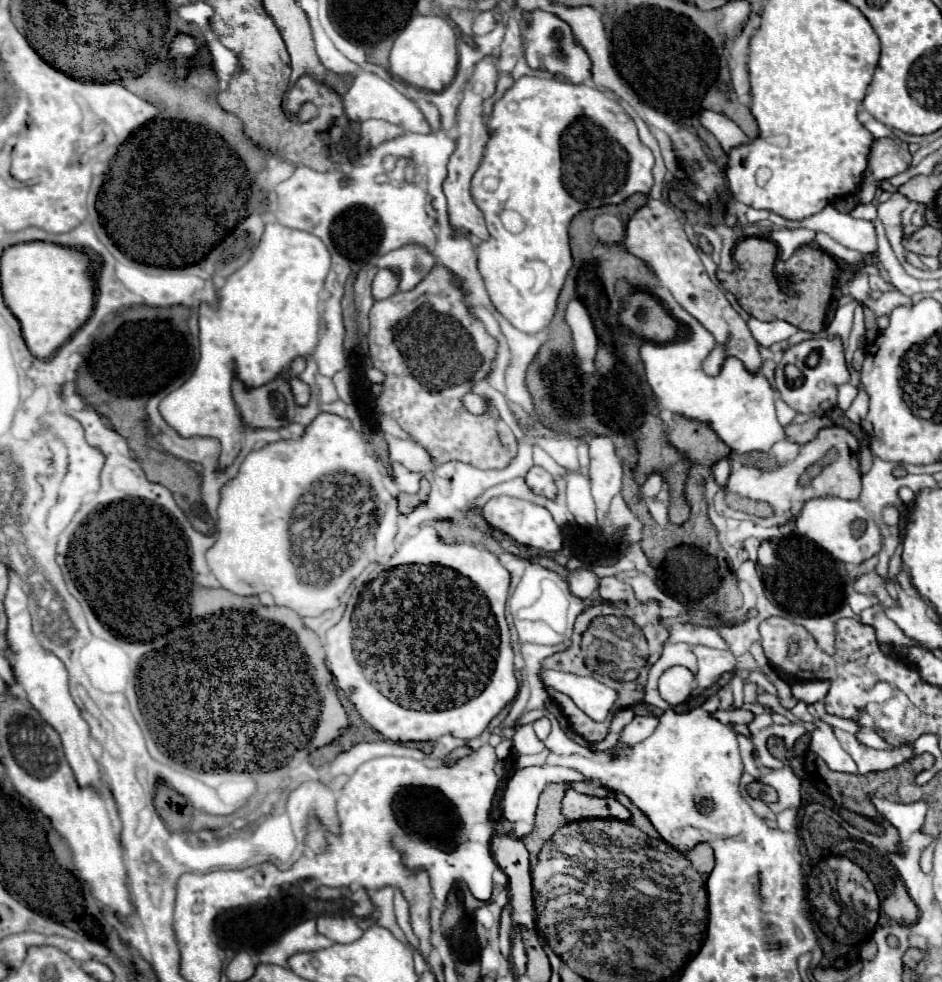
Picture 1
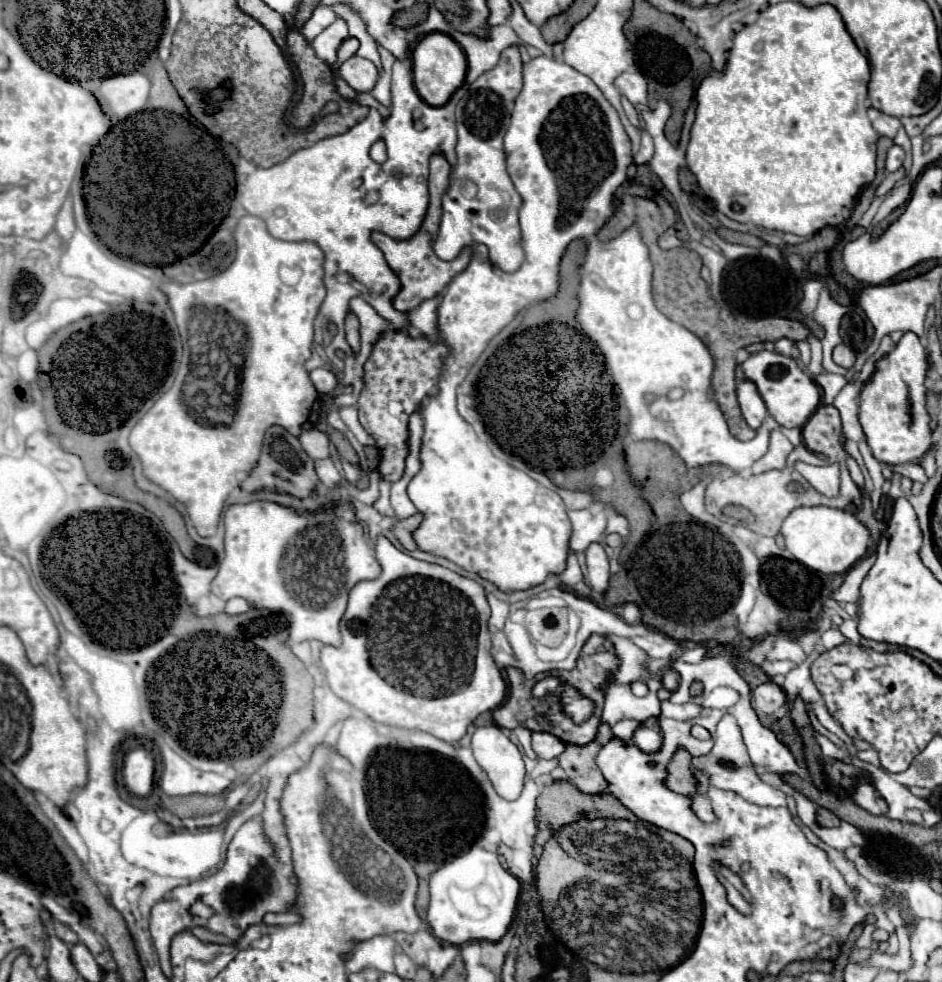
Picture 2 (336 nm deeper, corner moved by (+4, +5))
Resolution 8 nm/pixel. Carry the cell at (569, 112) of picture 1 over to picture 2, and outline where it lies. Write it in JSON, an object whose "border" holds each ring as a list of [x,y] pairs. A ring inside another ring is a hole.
{"border":[[[540,55],[532,61],[528,61],[524,65],[524,87],[520,91],[520,95],[516,97],[516,105],[514,105],[514,111],[512,111],[512,123],[510,123],[510,129],[504,137],[504,149],[508,153],[506,157],[506,163],[508,163],[508,173],[510,173],[510,179],[516,187],[516,191],[520,193],[520,197],[524,199],[522,207],[520,207],[520,227],[522,227],[522,247],[526,251],[526,261],[522,263],[522,267],[514,273],[504,273],[500,269],[496,269],[490,261],[488,261],[488,251],[484,245],[478,245],[474,249],[474,255],[472,255],[472,261],[470,265],[460,273],[456,275],[444,289],[442,293],[442,301],[438,305],[438,339],[436,341],[442,341],[446,347],[448,347],[448,355],[444,357],[444,365],[442,365],[442,371],[440,371],[440,389],[436,391],[436,395],[430,395],[426,401],[422,401],[422,409],[420,409],[420,415],[424,419],[424,437],[422,437],[422,443],[420,443],[420,471],[412,477],[412,481],[408,483],[408,497],[410,501],[416,505],[418,513],[422,515],[422,523],[420,527],[412,533],[414,535],[414,541],[418,543],[418,547],[422,551],[428,551],[428,553],[434,553],[434,555],[440,555],[440,557],[446,557],[450,561],[454,561],[456,565],[460,565],[462,569],[466,571],[472,571],[472,573],[478,573],[482,579],[486,579],[488,583],[492,583],[496,589],[500,591],[526,591],[526,589],[532,589],[536,585],[542,585],[550,575],[560,575],[564,569],[566,569],[566,557],[568,557],[568,541],[570,541],[570,521],[568,521],[568,515],[566,515],[566,507],[564,507],[564,501],[558,497],[556,491],[550,491],[546,489],[544,485],[540,485],[538,481],[534,481],[532,477],[528,477],[524,471],[520,469],[514,469],[510,467],[508,463],[504,463],[502,459],[498,459],[496,455],[492,455],[492,451],[486,447],[486,443],[482,443],[472,425],[466,423],[458,411],[456,411],[456,387],[464,381],[468,369],[474,365],[474,361],[478,359],[478,355],[486,349],[488,341],[498,335],[504,325],[508,325],[522,309],[530,307],[532,303],[538,303],[538,301],[544,301],[544,299],[550,299],[556,295],[558,291],[558,265],[560,265],[560,257],[564,253],[564,249],[568,247],[570,241],[574,239],[580,239],[580,237],[592,237],[596,235],[602,225],[612,217],[614,213],[614,193],[616,189],[626,181],[626,169],[628,165],[632,163],[632,151],[630,151],[630,139],[628,135],[624,133],[624,127],[620,123],[620,117],[616,113],[616,109],[606,101],[606,97],[600,93],[600,89],[594,85],[594,81],[582,73],[578,73],[576,69],[572,69],[570,65],[566,63],[560,63],[552,57],[546,57],[546,55]],[[552,169],[564,169],[564,189],[560,185],[560,181],[556,179],[556,173]]]}

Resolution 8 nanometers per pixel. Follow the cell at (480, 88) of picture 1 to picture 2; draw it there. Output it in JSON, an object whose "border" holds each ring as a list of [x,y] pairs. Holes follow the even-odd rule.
{"border":[[[434,155],[430,161],[430,177],[428,177],[428,187],[430,187],[430,205],[426,211],[426,217],[418,229],[416,235],[412,235],[410,239],[404,241],[396,241],[380,231],[372,233],[372,243],[384,253],[384,259],[388,263],[388,267],[398,275],[400,279],[400,291],[398,295],[392,299],[394,309],[408,313],[412,309],[416,309],[422,301],[432,299],[436,295],[442,293],[442,289],[448,285],[450,279],[454,279],[458,273],[462,273],[466,269],[466,265],[470,263],[470,251],[462,251],[458,259],[454,261],[442,261],[436,257],[436,253],[432,251],[432,241],[436,239],[438,233],[438,225],[440,225],[440,213],[442,213],[442,195],[446,193],[448,185],[450,185],[450,171],[452,167],[448,165],[448,161],[442,155]]]}

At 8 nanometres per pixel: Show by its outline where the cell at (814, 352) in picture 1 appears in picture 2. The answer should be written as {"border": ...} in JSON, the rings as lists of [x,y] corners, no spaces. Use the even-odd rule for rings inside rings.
{"border":[[[774,351],[754,353],[740,365],[740,375],[742,379],[748,379],[756,385],[770,417],[774,417],[782,427],[804,427],[808,417],[812,417],[816,407],[820,405],[818,385],[800,369],[798,361],[792,357],[784,357]]]}

